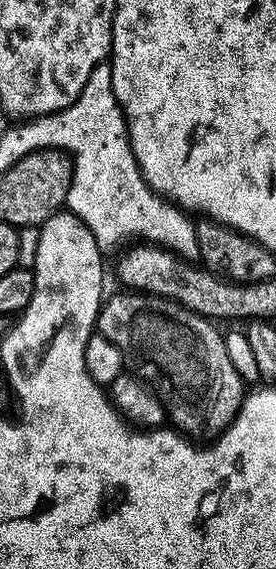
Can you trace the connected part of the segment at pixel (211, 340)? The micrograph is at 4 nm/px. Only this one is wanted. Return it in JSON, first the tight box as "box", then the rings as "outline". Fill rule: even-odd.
{"box":[96,294,248,442],"outline":[[[122,294],[126,296],[114,296],[105,301],[102,305],[102,313],[98,315],[98,326],[96,329],[97,335],[108,338],[108,342],[112,342],[117,348],[122,351],[126,359],[127,369],[139,380],[146,381],[151,385],[158,397],[162,400],[163,406],[166,408],[166,414],[169,423],[173,425],[177,431],[183,436],[194,442],[213,442],[222,436],[234,424],[234,419],[240,414],[242,403],[248,395],[248,388],[237,373],[235,366],[232,366],[232,361],[228,356],[228,346],[226,345],[226,337],[222,332],[218,333],[219,325],[213,320],[207,319],[205,316],[196,314],[192,310],[188,310],[176,300],[164,300],[161,296],[147,296],[145,294]]]}

